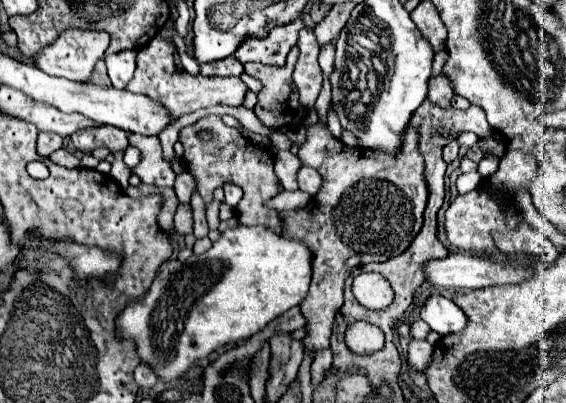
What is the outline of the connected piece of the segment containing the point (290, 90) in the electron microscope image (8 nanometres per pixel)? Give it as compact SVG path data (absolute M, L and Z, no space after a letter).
M293 46L285 66L245 64L245 72L263 82L259 102L255 106L255 114L263 120L263 124L297 124L305 114L305 110L299 108L297 88L291 80L297 56L299 48Z

